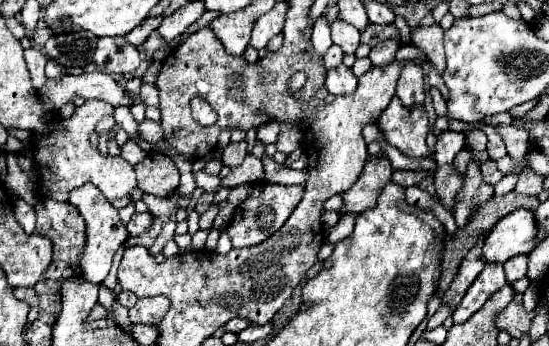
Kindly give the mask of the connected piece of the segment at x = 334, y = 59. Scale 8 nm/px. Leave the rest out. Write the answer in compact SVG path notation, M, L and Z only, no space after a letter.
M330 46L328 48L328 52L324 54L324 66L326 68L336 68L336 66L340 66L342 64L342 56L344 56L344 52L340 50L340 46Z

